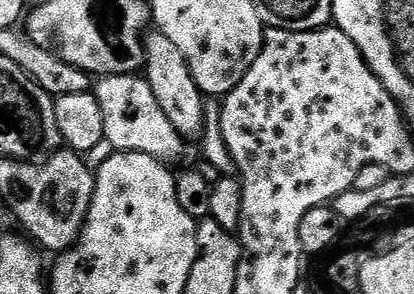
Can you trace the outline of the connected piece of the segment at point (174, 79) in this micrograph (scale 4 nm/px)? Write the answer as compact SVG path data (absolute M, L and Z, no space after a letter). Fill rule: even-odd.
M158 31L146 34L143 42L143 56L145 58L145 78L152 88L153 95L165 111L166 118L173 123L173 127L184 139L198 138L203 131L203 111L205 108L205 94L197 87L193 75L189 71L189 63L185 63L185 55L169 35Z

